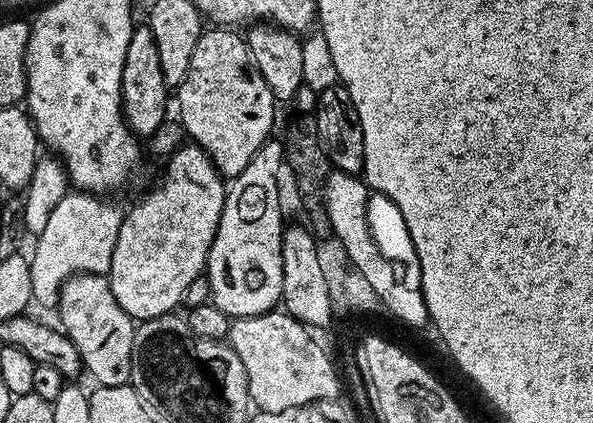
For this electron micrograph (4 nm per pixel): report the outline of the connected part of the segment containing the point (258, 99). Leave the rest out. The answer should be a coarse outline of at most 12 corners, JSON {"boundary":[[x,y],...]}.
{"boundary":[[203,30],[176,88],[183,129],[227,180],[276,106],[245,38]]}

